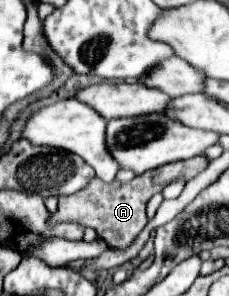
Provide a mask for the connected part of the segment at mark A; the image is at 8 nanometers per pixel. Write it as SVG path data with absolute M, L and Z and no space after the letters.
M197 156L191 160L171 162L171 164L155 168L155 170L143 172L125 184L121 184L119 180L113 180L111 184L101 184L101 180L95 176L83 190L79 190L73 196L67 196L65 198L67 206L61 210L61 214L53 214L51 220L55 220L55 222L79 222L83 226L91 226L97 230L99 240L103 240L107 244L107 248L127 250L147 224L145 206L147 206L149 198L155 192L161 192L177 176L177 172L187 174L189 170L195 170L195 174L197 174L199 170L203 170L203 166L207 166L205 156Z

